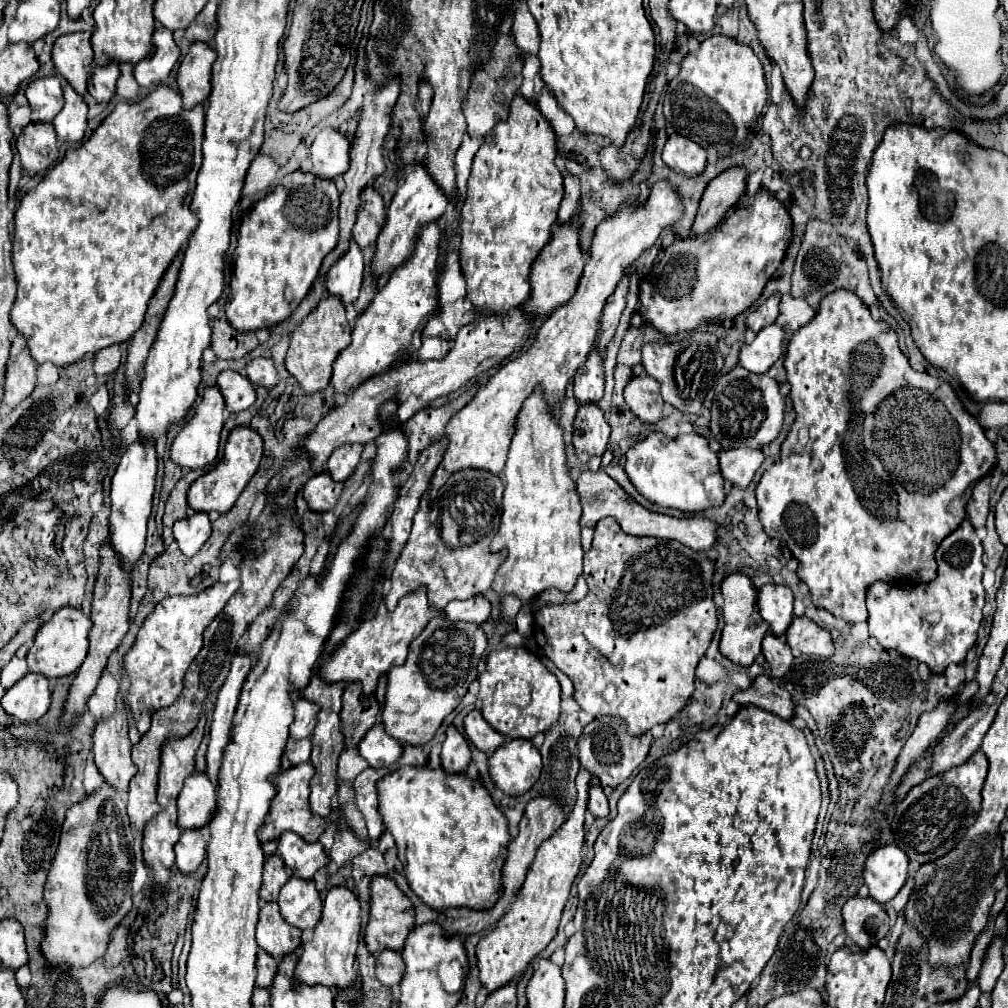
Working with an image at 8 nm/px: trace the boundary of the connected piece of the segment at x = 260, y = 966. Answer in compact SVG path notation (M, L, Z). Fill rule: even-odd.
M257 950L257 980L255 986L259 988L269 988L277 972L277 962L273 956L265 954L265 950Z

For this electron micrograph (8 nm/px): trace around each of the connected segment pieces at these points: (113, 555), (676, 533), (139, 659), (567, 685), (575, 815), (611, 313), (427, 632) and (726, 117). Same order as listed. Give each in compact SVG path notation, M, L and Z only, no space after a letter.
M109 538L101 544L99 548L99 574L95 580L95 594L93 594L93 610L91 610L91 620L93 620L93 628L89 632L89 654L83 662L83 666L77 670L75 682L69 690L67 702L65 702L65 720L63 726L71 726L75 722L75 716L79 712L83 712L89 696L93 694L109 654L119 646L121 638L127 634L129 630L129 600L131 600L131 576L129 570L125 570L125 566L121 564L121 560L117 558L117 552L113 550Z
M603 470L579 472L579 476L575 478L575 486L577 486L579 502L583 508L583 516L579 520L581 526L593 528L601 518L611 516L617 520L621 530L625 534L631 534L631 536L655 536L655 538L665 538L665 540L677 540L677 542L681 542L681 544L685 544L697 552L709 550L715 544L717 524L711 524L711 522L701 520L701 518L673 518L673 516L649 512L647 508L637 504L621 486L617 486L617 482L613 482L613 478L609 474L605 474Z
M239 580L229 584L217 582L213 588L203 590L201 594L165 598L141 626L133 646L123 656L123 670L131 682L127 692L127 704L133 712L139 734L145 734L149 730L151 714L155 710L171 706L179 698L183 690L185 670L191 666L193 658L203 646L203 632L207 628L207 622L213 622L213 618L221 612L227 600L235 594L237 586Z
M551 664L551 672L557 676L557 680L559 680L559 684L561 684L561 692L563 692L563 696L573 696L573 684L569 682L569 678L567 678L561 670L557 670L553 664Z
M579 770L575 808L571 810L563 826L551 838L539 844L535 860L531 862L527 870L527 878L517 898L513 900L511 908L499 920L497 928L477 944L479 978L489 992L509 982L509 978L517 978L521 972L525 972L529 962L553 940L557 932L565 902L569 898L571 884L581 868L581 848L585 842L583 820L585 820L587 800L589 800L589 780L591 780L591 774L587 770Z
M623 278L617 284L615 292L607 298L607 304L605 304L603 316L601 316L601 328L599 328L599 334L597 334L597 348L603 350L603 352L605 352L607 342L613 338L613 334L617 330L621 312L627 304L627 292L629 292L629 278Z
M485 596L453 600L447 604L445 614L447 618L441 614L429 620L425 630L411 642L405 664L391 668L387 674L387 696L381 718L387 734L403 744L419 746L435 736L445 716L457 708L469 684L477 678L479 658L487 650L487 636L477 626L491 614L491 602Z
M711 36L703 40L695 54L685 56L681 72L667 86L665 118L671 122L677 134L671 134L665 144L663 162L671 170L677 168L687 176L701 174L707 158L705 148L713 148L721 156L727 156L747 138L765 102L765 74L753 50L729 36Z

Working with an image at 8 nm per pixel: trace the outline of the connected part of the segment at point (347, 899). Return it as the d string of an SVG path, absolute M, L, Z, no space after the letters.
M335 886L329 890L323 902L323 914L313 930L313 938L303 944L303 952L297 960L295 980L299 984L323 984L327 988L345 990L355 984L357 970L355 970L355 950L359 944L361 932L361 916L359 916L359 900L357 896L347 890L345 886Z

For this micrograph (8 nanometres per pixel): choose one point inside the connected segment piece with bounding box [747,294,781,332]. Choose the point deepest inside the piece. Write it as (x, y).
(767, 313)

